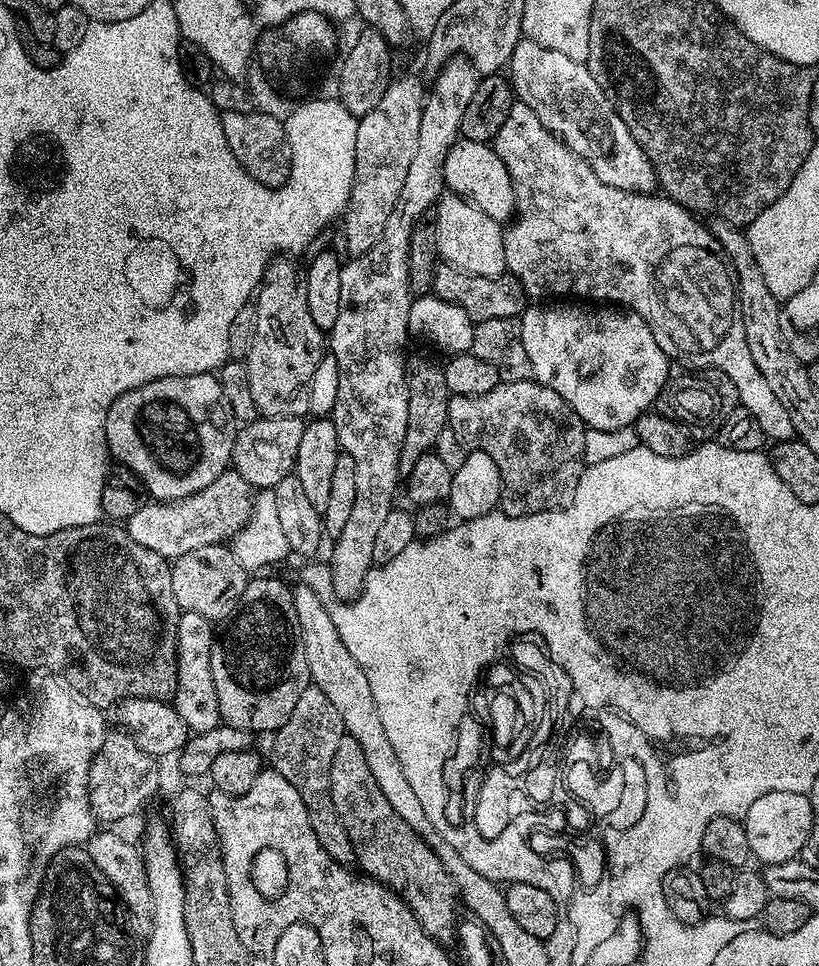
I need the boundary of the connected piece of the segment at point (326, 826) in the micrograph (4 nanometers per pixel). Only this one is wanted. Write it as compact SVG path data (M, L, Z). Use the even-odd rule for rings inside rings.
M310 684L298 698L290 718L274 734L273 767L301 794L304 809L307 811L307 820L314 830L315 837L322 843L323 849L336 861L350 864L355 861L353 846L329 792L330 765L334 760L335 751L338 750L338 743L344 735L346 733L342 726L342 718L339 717L335 705L320 687Z

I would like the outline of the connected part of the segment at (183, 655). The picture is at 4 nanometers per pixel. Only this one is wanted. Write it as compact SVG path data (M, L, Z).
M181 611L178 618L178 682L170 703L178 710L178 718L186 722L188 731L192 734L206 734L206 730L214 730L222 722L218 710L218 690L214 690L214 674L210 670L210 654L214 639L212 628L213 621L206 619L202 614Z

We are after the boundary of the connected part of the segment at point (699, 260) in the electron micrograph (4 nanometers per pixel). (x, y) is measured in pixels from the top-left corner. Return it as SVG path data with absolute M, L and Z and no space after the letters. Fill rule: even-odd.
M513 103L502 130L498 130L494 147L510 174L516 195L514 219L504 228L504 266L524 287L525 297L583 298L588 302L611 302L637 312L650 326L669 361L681 360L696 370L726 374L738 390L740 404L758 418L769 441L796 436L789 411L778 400L778 394L770 390L770 382L762 378L762 370L754 362L746 342L732 266L707 223L699 224L689 209L667 195L627 192L608 186L570 146L546 130L538 122L538 114L525 104Z

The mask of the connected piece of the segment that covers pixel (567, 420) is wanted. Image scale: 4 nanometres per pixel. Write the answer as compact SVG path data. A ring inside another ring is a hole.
M536 379L526 382L506 382L494 386L481 396L452 396L448 401L448 428L464 450L479 450L490 454L500 475L499 511L505 516L539 516L567 508L576 499L586 463L583 440L586 425L574 410L554 390Z

